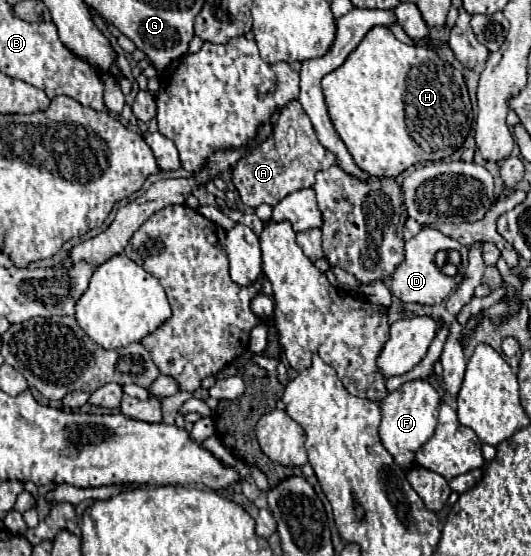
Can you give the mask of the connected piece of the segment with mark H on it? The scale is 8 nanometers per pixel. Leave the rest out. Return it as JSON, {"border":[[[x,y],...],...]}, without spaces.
{"border":[[[385,26],[371,28],[361,44],[345,60],[345,64],[329,72],[321,86],[335,132],[347,146],[355,164],[371,178],[397,178],[417,162],[443,160],[459,150],[471,132],[473,114],[461,72],[443,60],[435,50],[399,42]]]}

